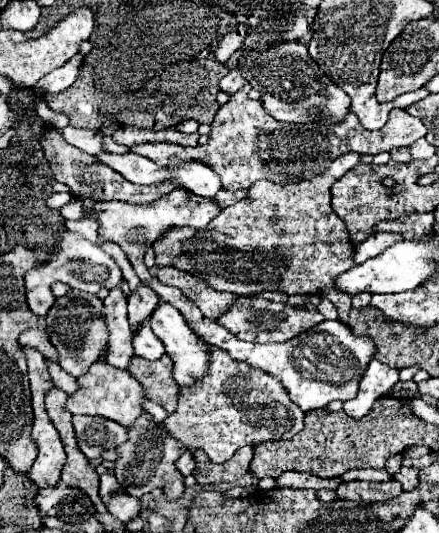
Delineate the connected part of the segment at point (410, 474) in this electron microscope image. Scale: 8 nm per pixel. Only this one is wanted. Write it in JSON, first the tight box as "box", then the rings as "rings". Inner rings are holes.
{"box":[394,467,419,491],"rings":[[[402,467],[402,469],[394,475],[394,479],[402,485],[404,491],[412,491],[412,489],[418,487],[419,471],[412,469],[412,467]]]}

